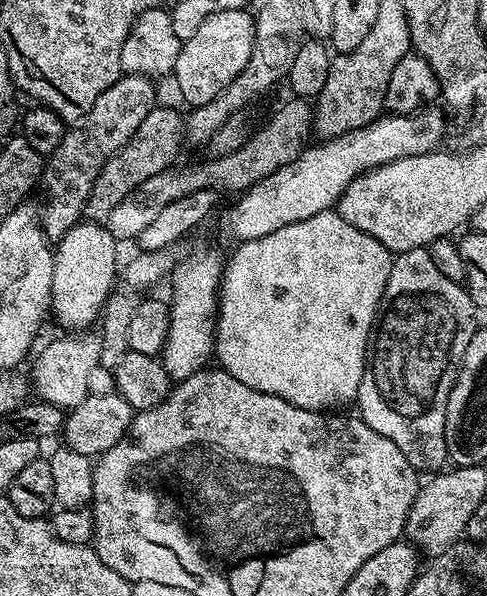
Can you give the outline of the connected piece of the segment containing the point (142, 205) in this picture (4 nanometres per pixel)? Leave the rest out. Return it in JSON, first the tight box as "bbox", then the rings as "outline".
{"bbox":[105,97,313,240],"outline":[[[288,97],[288,102],[272,116],[271,122],[264,124],[259,131],[252,133],[237,152],[229,152],[220,158],[208,157],[207,162],[195,162],[192,166],[176,164],[165,172],[157,172],[157,176],[149,176],[142,184],[137,184],[113,212],[105,219],[108,232],[117,240],[123,238],[138,239],[139,233],[149,225],[173,200],[181,200],[181,196],[189,196],[189,192],[202,190],[247,190],[257,180],[265,180],[277,168],[289,164],[308,145],[307,133],[313,130],[313,106],[308,99]]]}

